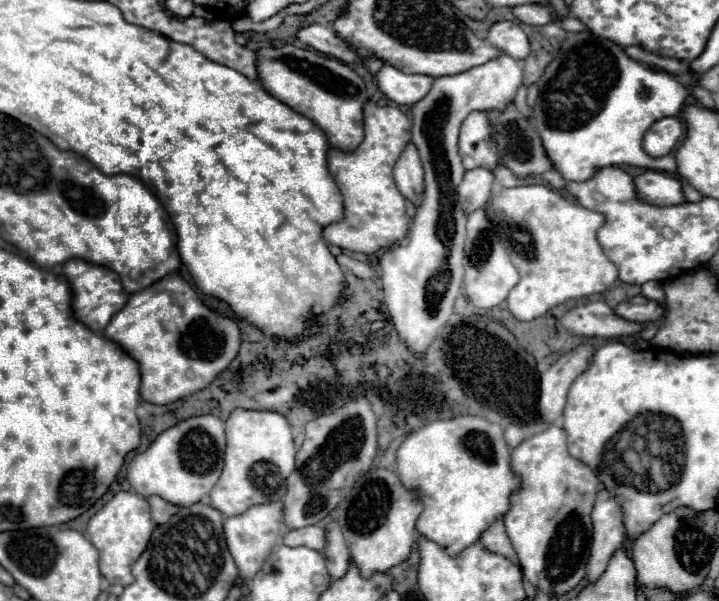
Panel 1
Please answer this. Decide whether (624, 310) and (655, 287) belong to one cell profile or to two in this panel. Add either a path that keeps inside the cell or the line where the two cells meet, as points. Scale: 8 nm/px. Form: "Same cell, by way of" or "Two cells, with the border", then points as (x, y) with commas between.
Two cells, with the border (639, 292), (641, 292), (646, 298), (649, 298), (650, 300), (655, 300), (656, 302), (661, 302), (664, 304)

